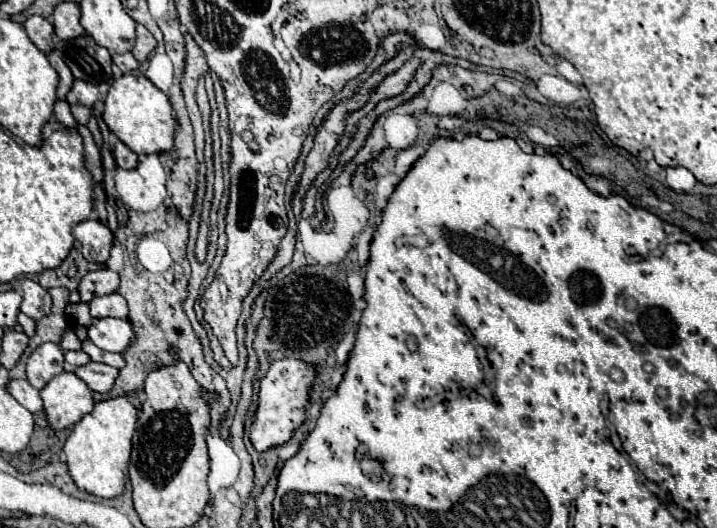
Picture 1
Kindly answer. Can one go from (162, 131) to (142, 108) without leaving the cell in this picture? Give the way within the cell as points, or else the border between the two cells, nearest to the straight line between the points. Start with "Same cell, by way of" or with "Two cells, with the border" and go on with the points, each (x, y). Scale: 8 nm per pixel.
Same cell, by way of (150, 118)

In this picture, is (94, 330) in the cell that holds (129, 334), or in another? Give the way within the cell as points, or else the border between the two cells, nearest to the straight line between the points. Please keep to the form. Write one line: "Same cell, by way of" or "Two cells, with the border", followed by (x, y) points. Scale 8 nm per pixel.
Same cell, by way of (102, 342)

